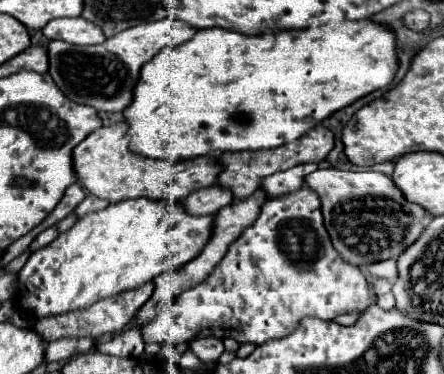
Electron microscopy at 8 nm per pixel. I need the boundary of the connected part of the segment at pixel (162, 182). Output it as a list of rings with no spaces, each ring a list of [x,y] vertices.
[[[117,122],[95,130],[73,150],[73,170],[77,174],[77,184],[81,184],[87,194],[103,198],[109,204],[129,198],[149,198],[179,204],[191,192],[213,186],[217,182],[221,166],[215,162],[215,158],[193,158],[179,164],[149,162],[149,158],[137,158],[135,154],[129,154],[129,150],[121,146],[123,136],[125,122]]]

